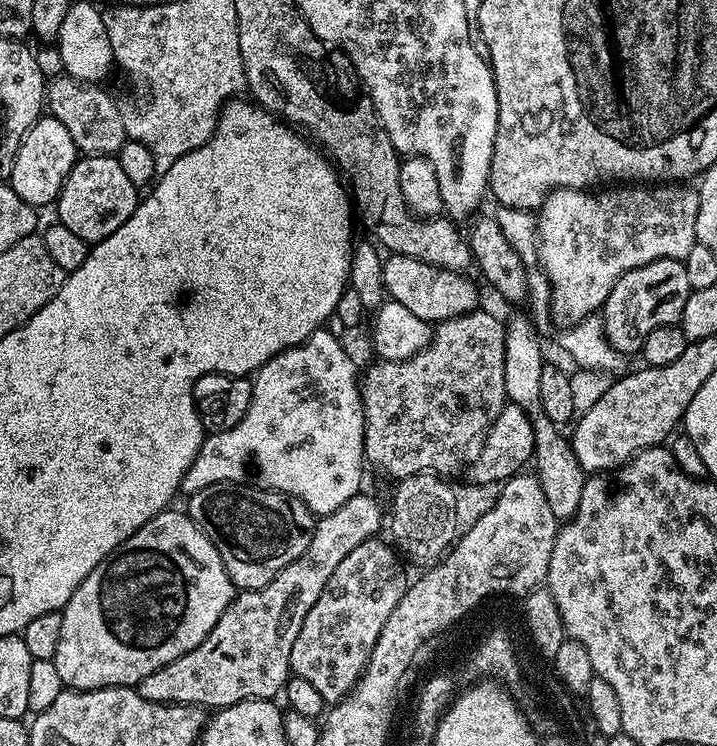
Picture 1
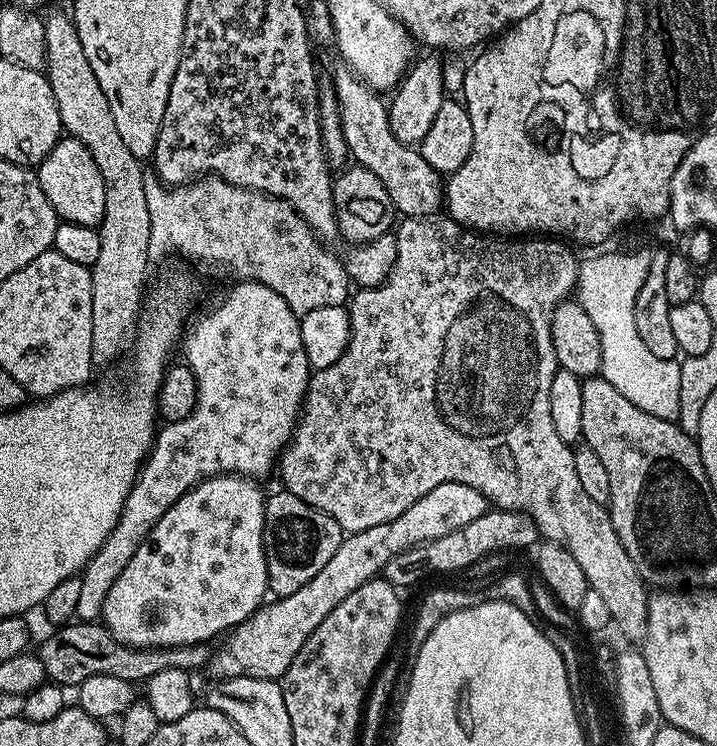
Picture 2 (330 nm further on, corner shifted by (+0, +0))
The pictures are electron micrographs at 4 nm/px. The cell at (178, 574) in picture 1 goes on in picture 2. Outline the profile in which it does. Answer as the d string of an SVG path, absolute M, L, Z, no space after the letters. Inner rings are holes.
M225 474L223 476L211 476L197 484L178 502L158 518L158 522L152 527L152 533L140 543L134 558L126 562L126 570L118 574L118 582L110 586L110 594L106 594L106 602L102 613L102 623L118 642L128 644L131 648L173 648L174 646L186 646L187 644L203 644L212 642L212 639L221 632L227 633L229 630L241 624L246 618L250 618L256 613L257 608L265 603L268 591L268 567L266 566L266 554L264 553L264 501L265 493L260 493L260 488L255 479L247 476L237 476L235 474Z

